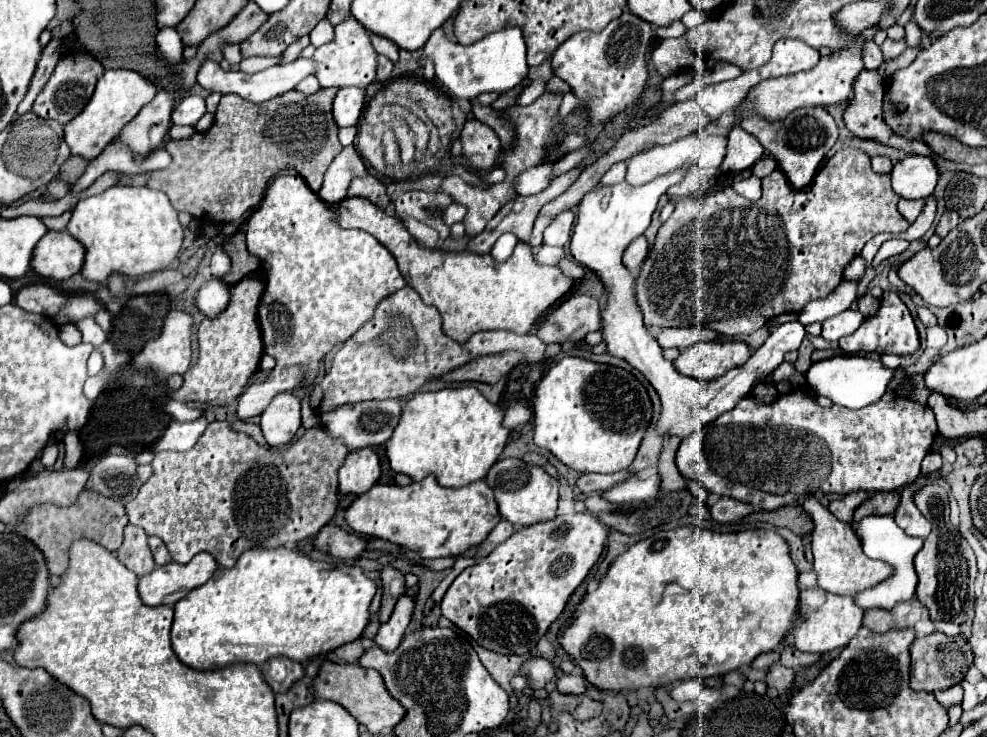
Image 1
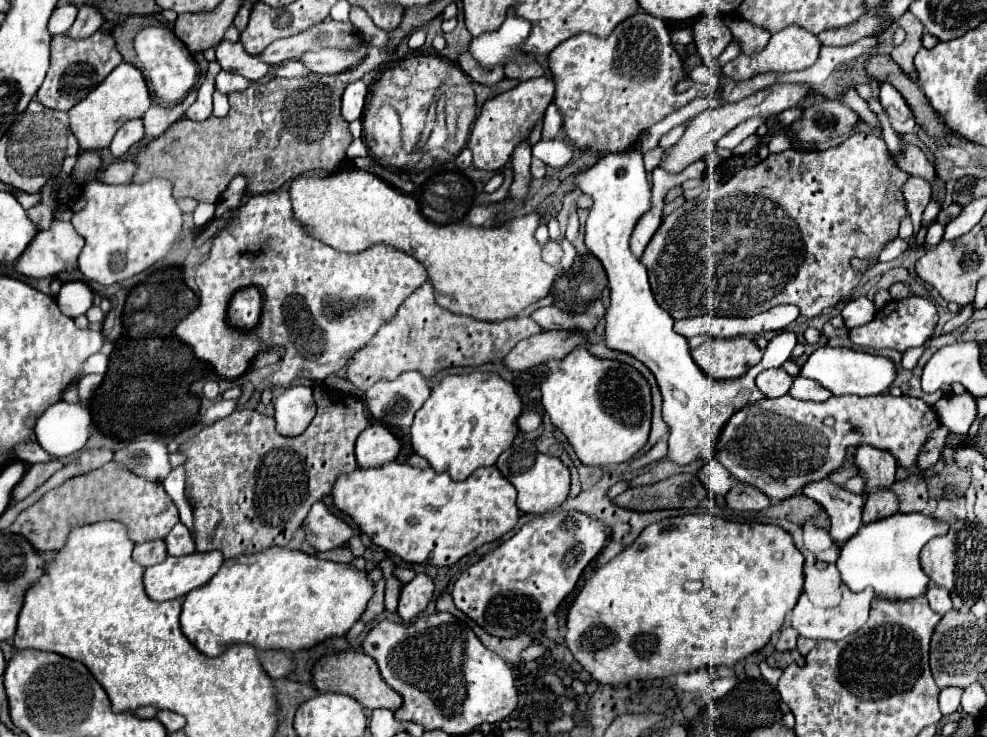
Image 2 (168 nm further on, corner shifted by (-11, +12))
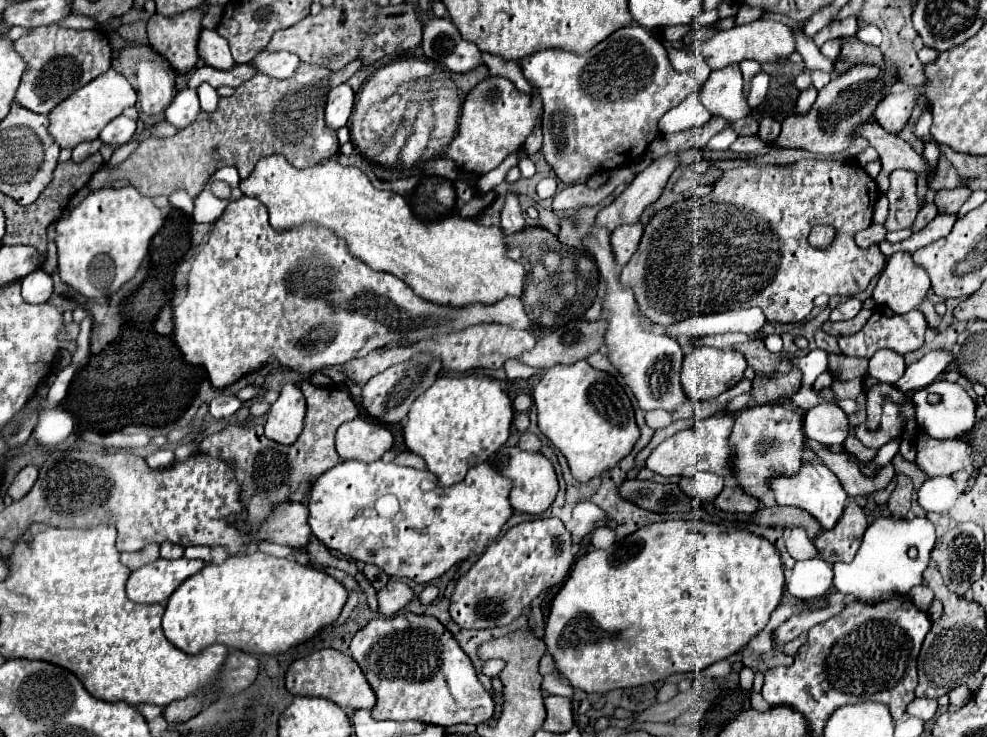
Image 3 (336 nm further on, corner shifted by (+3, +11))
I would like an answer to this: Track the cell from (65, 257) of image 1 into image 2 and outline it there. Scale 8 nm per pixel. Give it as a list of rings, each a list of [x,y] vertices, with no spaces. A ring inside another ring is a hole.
[[[53,220],[51,228],[39,232],[31,240],[31,248],[23,252],[23,260],[13,268],[27,278],[49,278],[63,272],[67,262],[77,262],[85,240],[69,222]]]

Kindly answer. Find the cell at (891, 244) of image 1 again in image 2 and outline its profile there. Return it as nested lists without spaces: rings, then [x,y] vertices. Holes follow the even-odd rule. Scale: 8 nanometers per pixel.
[[[933,198],[933,200],[927,204],[927,208],[925,208],[925,214],[923,214],[923,224],[933,222],[933,220],[937,218],[939,210],[941,210],[941,204],[939,204],[939,200],[937,200],[937,198]]]

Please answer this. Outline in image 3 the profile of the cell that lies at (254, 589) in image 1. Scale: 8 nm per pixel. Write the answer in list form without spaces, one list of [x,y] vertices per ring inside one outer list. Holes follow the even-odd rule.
[[[261,551],[253,555],[231,555],[221,565],[205,565],[197,575],[181,583],[181,587],[167,601],[163,631],[165,637],[183,653],[201,653],[205,647],[221,643],[251,655],[275,655],[305,643],[319,629],[331,625],[347,603],[347,597],[349,591],[341,581],[313,569],[311,565],[301,565],[291,559],[277,559]]]

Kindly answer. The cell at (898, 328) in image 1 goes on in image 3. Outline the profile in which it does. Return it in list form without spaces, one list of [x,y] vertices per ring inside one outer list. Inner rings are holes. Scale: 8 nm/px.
[[[879,309],[869,317],[869,321],[865,323],[865,327],[861,331],[857,331],[849,337],[847,335],[839,337],[839,347],[841,347],[841,353],[845,353],[845,355],[857,355],[857,357],[867,357],[867,359],[873,357],[873,353],[879,349],[891,349],[899,355],[905,355],[923,345],[925,329],[927,329],[927,323],[925,323],[925,317],[921,311],[909,311],[903,315],[897,315],[887,309]]]

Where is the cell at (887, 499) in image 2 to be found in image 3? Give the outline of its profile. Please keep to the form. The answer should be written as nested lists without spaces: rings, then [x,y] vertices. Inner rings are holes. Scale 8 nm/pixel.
[[[849,501],[841,521],[831,531],[821,531],[815,539],[817,551],[825,561],[851,561],[857,553],[857,545],[861,543],[861,533],[867,529],[869,517],[861,505]]]

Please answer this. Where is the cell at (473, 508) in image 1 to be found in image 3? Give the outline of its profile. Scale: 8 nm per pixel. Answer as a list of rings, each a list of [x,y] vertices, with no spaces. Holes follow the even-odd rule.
[[[383,459],[373,463],[341,461],[323,473],[309,493],[309,527],[313,535],[333,551],[341,551],[347,559],[359,559],[381,567],[391,577],[409,577],[417,583],[427,583],[441,577],[455,563],[469,557],[469,551],[483,553],[483,549],[501,533],[501,527],[511,517],[509,505],[511,481],[499,475],[489,463],[475,465],[467,471],[461,483],[447,489],[425,489],[425,481],[435,481],[431,471],[419,471],[387,463]]]

